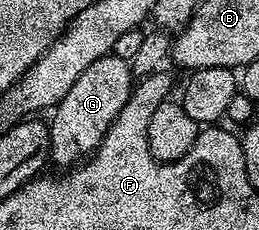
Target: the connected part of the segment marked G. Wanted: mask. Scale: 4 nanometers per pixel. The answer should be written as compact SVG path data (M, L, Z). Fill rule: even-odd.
M113 53L100 57L100 61L92 61L92 65L88 65L88 69L76 77L76 85L72 85L58 106L53 108L51 115L54 116L49 116L49 162L59 163L59 168L69 169L93 155L101 145L104 133L108 133L112 121L116 121L120 109L124 109L129 101L135 82L131 64Z

